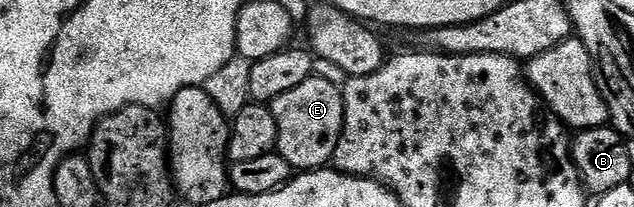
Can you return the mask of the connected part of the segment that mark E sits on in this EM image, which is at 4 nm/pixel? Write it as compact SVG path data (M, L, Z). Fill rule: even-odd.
M311 76L304 84L292 88L292 92L284 92L284 96L274 99L272 109L278 129L277 153L288 160L290 167L298 172L309 172L331 165L344 124L344 100L339 87Z

